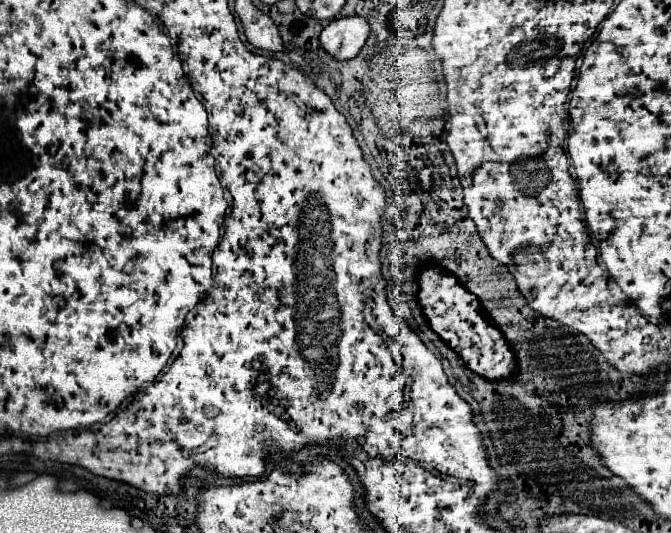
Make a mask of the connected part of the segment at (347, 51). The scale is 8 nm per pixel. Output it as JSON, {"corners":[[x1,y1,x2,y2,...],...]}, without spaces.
{"corners":[[349,16,333,20,321,32,323,50,335,60,351,60,359,54,361,46,369,36,369,24,361,16]]}

